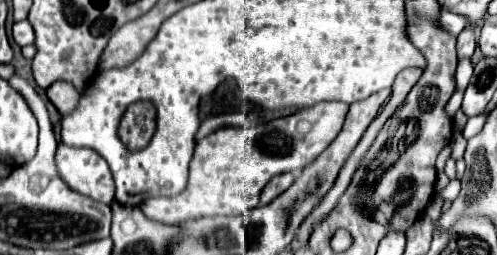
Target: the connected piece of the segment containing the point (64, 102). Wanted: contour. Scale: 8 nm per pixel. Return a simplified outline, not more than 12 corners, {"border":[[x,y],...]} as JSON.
{"border":[[54,82],[46,90],[50,102],[68,114],[80,98],[74,84]]}

